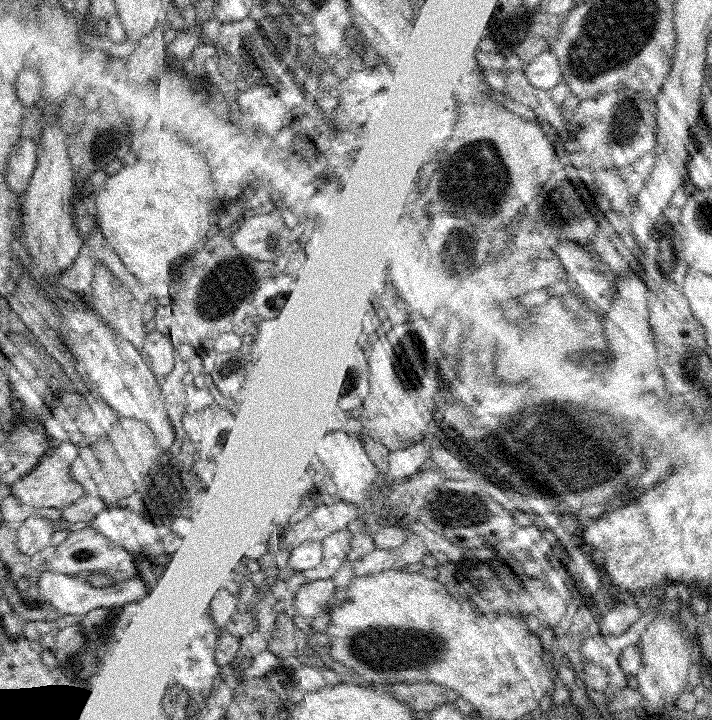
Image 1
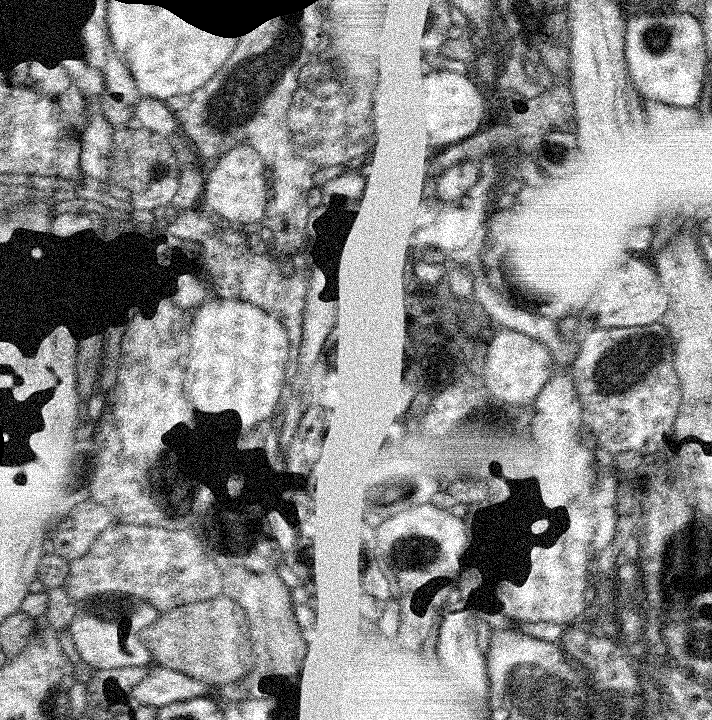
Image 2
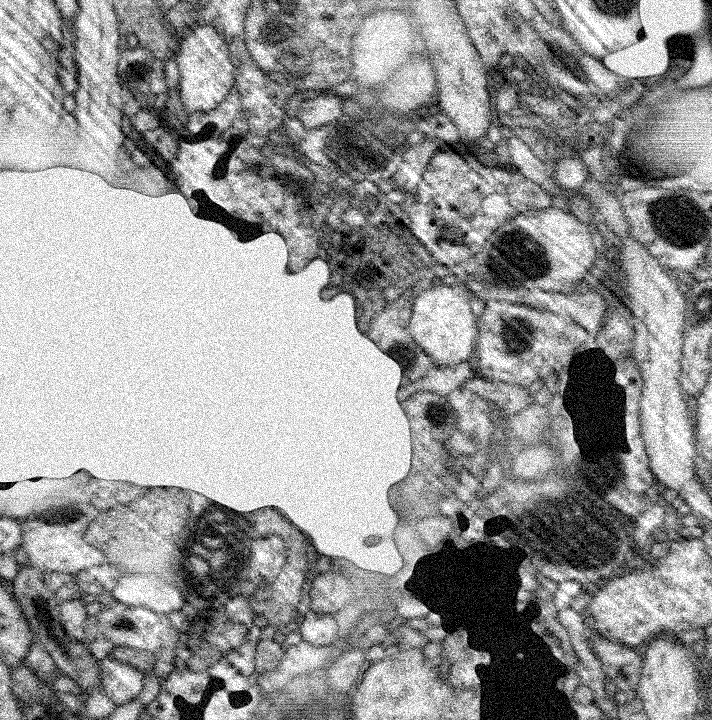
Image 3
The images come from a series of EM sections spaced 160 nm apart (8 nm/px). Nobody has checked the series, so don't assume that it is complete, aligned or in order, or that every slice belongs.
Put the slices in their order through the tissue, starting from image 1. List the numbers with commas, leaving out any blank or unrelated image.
1, 3, 2

